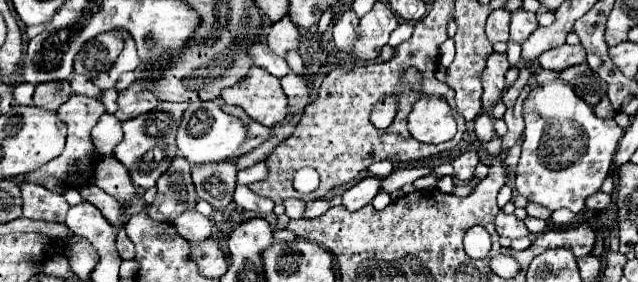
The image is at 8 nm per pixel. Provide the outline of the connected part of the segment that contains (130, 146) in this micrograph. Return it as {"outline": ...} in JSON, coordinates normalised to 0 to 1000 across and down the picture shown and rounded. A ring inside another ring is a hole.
{"outline":[[[249,362],[249,376],[268,376],[265,397],[234,397],[227,411],[215,411],[193,433],[196,489],[193,504],[177,532],[180,560],[202,603],[208,652],[221,667],[237,667],[249,638],[249,624],[268,589],[271,560],[277,553],[277,511],[274,475],[281,454],[281,433],[287,418],[287,397],[293,369],[271,369],[271,362]]]}

